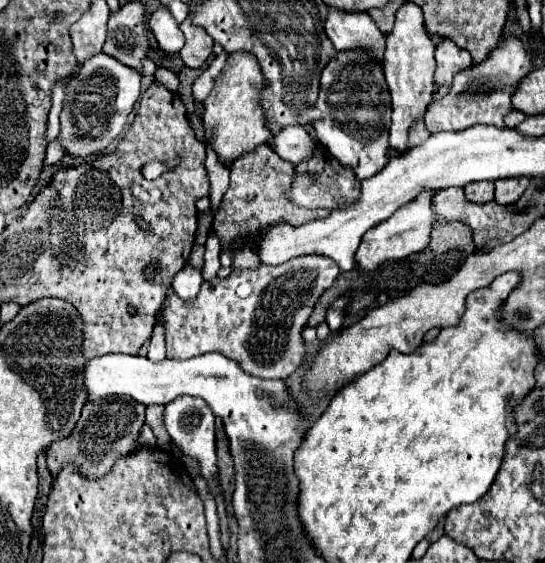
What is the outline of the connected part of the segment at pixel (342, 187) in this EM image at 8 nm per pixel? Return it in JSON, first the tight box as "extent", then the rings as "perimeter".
{"extent":[287,145,361,211],"perimeter":[[[317,145],[311,159],[295,165],[295,175],[293,175],[291,187],[287,191],[289,201],[293,201],[299,207],[305,207],[305,209],[329,209],[329,211],[343,209],[343,207],[349,207],[353,203],[357,203],[359,195],[361,195],[361,181],[355,177],[355,171],[351,171],[351,167],[341,165],[321,145]]]}

